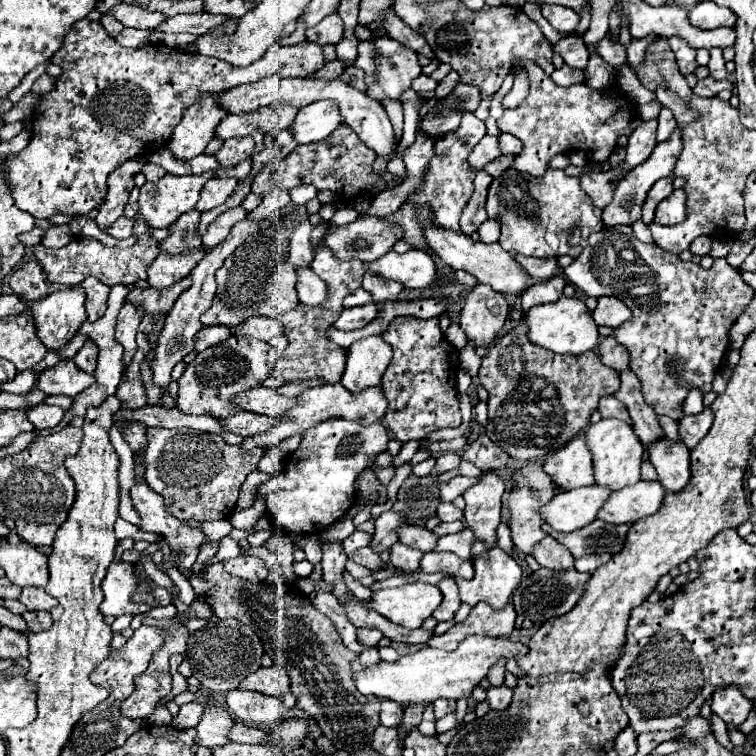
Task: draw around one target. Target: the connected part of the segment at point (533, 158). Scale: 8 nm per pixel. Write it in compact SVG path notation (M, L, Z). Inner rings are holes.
M518 59L512 65L512 75L516 75L518 65L524 65L528 71L528 99L524 99L524 103L520 103L516 109L504 109L504 115L496 121L500 133L510 133L524 145L524 151L512 161L512 169L540 177L548 169L552 157L576 149L584 151L590 163L606 163L618 143L618 137L632 133L632 113L620 97L604 91L592 91L592 87L584 83L558 87L536 63L528 63L526 59Z

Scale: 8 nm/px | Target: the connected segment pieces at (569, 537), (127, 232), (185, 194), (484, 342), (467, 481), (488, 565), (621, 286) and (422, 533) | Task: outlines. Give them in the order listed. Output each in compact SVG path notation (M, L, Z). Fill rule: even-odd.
M600 519L572 533L558 533L550 529L548 525L544 525L544 531L550 537L554 537L558 543L568 547L574 559L590 555L590 553L610 553L610 555L618 553L626 539L628 529L630 525L610 525Z
M122 215L120 219L116 219L116 223L112 223L112 227L108 227L106 233L116 239L126 239L132 235L132 227L134 227L134 221Z
M214 171L202 175L172 175L166 173L156 183L146 181L142 185L140 197L140 217L150 223L150 227L170 227L182 213L190 211L200 197L200 189Z
M476 285L466 297L460 313L460 327L476 347L488 347L498 337L508 317L504 295L488 285Z
M454 477L452 481L448 483L440 483L438 489L440 489L440 501L454 501L456 497L460 497L468 487L476 485L478 483L478 477Z
M500 547L488 551L486 557L476 557L474 571L476 575L470 581L456 579L460 599L472 607L478 601L486 601L494 611L506 607L522 577L520 565Z
M618 229L592 233L588 243L590 245L582 249L574 263L564 269L566 279L590 297L614 295L626 303L632 311L634 323L624 323L624 327L614 329L614 335L630 351L630 369L642 381L644 399L658 415L668 415L680 421L684 417L682 403L688 391L692 391L692 387L700 387L704 393L712 389L714 373L728 347L728 329L732 327L732 321L736 321L736 315L740 315L740 311L744 311L752 301L754 289L726 263L726 259L716 259L712 269L702 269L692 261L682 261L678 255L668 253L658 245L646 245L636 237L628 237Z
M404 523L404 527L400 527L400 531L398 531L398 541L426 553L426 551L432 551L436 547L438 537L432 531L428 531L426 527Z

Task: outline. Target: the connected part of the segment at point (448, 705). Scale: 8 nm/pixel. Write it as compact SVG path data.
M450 699L434 701L434 715L436 715L436 719L444 717L446 713L454 713L454 711L456 711L456 701L450 701Z

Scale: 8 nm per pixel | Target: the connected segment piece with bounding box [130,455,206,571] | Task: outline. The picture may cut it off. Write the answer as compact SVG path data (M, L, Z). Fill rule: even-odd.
M136 455L136 485L132 487L130 497L132 497L134 509L136 509L138 515L140 515L140 525L138 525L138 529L164 535L164 537L166 537L166 543L170 545L170 551L180 553L178 567L184 567L184 571L192 571L192 563L196 563L196 555L198 555L198 551L200 551L200 545L206 541L206 535L204 535L200 529L190 529L184 521L180 521L180 519L168 515L162 497L160 497L158 493L154 493L154 491L148 487L148 483L144 481L144 455Z

